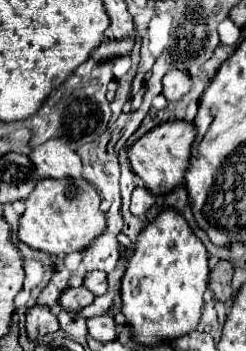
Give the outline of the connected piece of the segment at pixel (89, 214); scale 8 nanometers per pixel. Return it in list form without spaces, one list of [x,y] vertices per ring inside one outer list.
[[[44,178],[24,202],[26,212],[20,218],[18,238],[30,248],[56,258],[64,258],[76,250],[86,250],[106,228],[106,216],[100,210],[100,196],[84,178]]]

